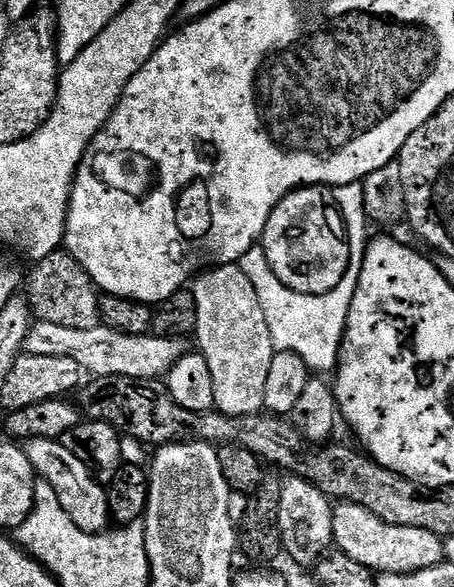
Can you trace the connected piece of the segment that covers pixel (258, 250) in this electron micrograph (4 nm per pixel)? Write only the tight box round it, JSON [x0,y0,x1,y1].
[239,246,361,372]

